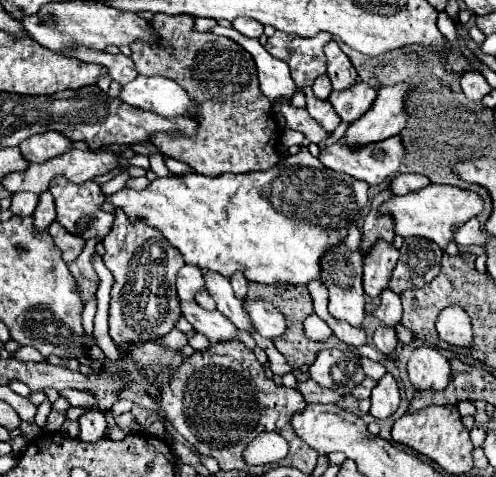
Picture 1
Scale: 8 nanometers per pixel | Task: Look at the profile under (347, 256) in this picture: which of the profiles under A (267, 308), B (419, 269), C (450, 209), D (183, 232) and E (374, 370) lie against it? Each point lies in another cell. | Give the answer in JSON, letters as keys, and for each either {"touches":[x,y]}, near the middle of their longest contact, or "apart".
{"A":"apart","B":"apart","C":"apart","D":{"touches":[323,256]},"E":"apart"}

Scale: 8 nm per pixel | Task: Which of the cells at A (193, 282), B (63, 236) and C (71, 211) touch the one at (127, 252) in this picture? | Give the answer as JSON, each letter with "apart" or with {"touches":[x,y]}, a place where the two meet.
{"A":{"touches":[175,283]},"B":"apart","C":{"touches":[109,229]}}

